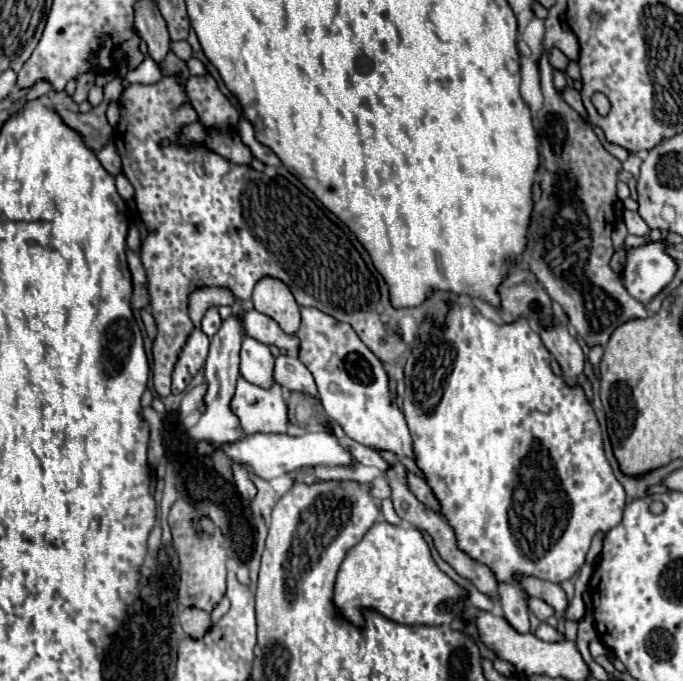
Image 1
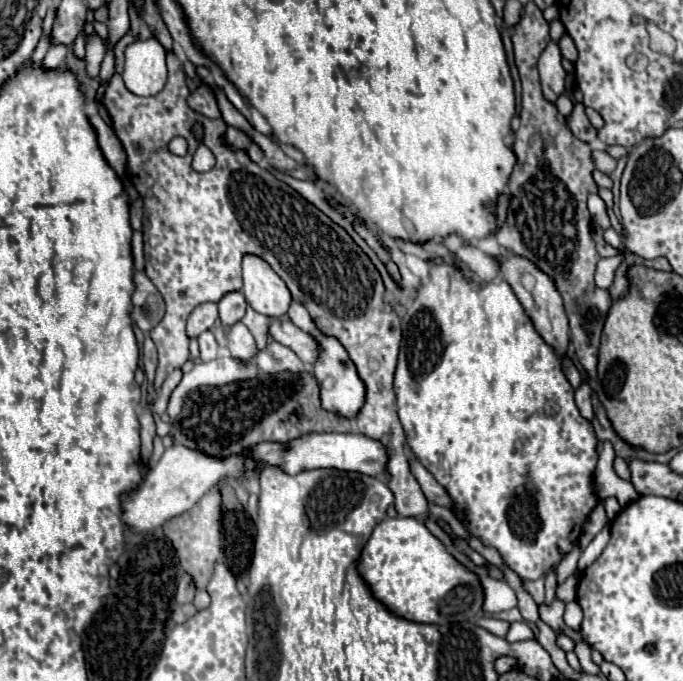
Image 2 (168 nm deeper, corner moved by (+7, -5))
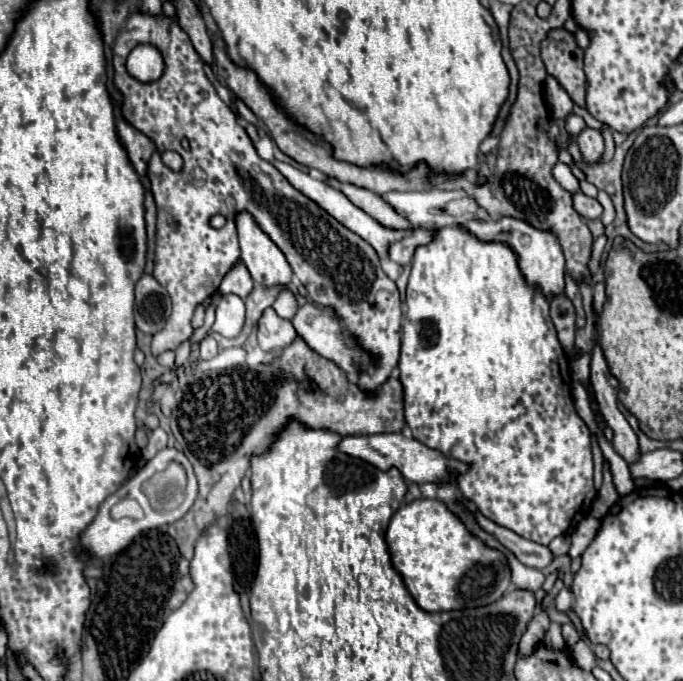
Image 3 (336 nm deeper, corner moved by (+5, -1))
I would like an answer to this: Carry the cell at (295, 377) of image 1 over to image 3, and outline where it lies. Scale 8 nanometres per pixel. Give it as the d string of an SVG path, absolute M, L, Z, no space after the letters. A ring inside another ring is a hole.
M268 307L258 321L258 343L264 351L274 353L286 345L290 345L296 337L294 325L290 319L282 319L276 315L272 307Z

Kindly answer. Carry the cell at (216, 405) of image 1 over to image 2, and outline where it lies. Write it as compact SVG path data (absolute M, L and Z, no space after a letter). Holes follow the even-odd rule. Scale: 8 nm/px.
M242 291L228 293L218 301L218 313L220 313L220 321L224 327L238 323L244 317L244 311L246 311L246 299Z

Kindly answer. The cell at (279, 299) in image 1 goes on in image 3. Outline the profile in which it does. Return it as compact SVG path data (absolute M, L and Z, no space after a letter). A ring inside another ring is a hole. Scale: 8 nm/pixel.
M246 211L234 215L240 239L240 259L246 263L252 279L260 285L288 285L292 267L276 247L276 243L258 227L254 217Z

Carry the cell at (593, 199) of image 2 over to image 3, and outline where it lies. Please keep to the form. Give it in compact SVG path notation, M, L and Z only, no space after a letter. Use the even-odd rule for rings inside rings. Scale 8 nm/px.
M556 163L556 165L552 167L552 175L554 175L554 179L558 181L558 185L560 185L562 189L566 189L566 191L570 191L570 193L576 193L576 191L580 191L578 179L572 175L572 171L566 171L566 167L570 167L570 165L566 165L566 163Z

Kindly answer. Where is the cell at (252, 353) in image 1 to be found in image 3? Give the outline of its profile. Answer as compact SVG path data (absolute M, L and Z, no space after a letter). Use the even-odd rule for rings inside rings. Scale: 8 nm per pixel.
M224 295L216 307L216 321L212 331L224 337L236 337L244 325L244 299L238 295Z

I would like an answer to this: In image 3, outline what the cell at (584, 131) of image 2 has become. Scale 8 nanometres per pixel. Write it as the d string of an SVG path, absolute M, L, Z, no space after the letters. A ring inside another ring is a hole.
M584 129L580 133L580 137L576 139L578 147L580 147L580 155L584 159L584 163L590 163L590 165L596 165L604 153L604 139L598 131L594 129Z

